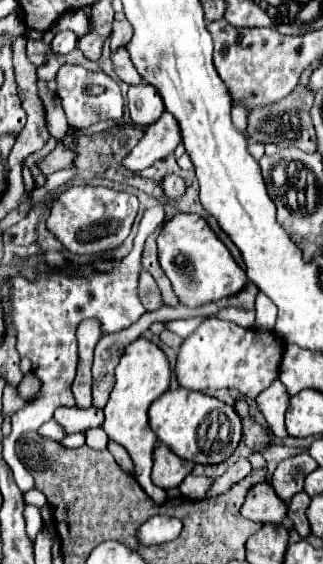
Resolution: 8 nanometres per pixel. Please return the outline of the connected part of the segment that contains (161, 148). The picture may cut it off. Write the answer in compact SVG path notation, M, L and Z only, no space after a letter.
M164 112L160 120L146 128L144 138L132 148L132 152L124 158L122 166L130 172L140 172L152 166L156 160L166 158L174 152L174 148L182 142L180 128L170 112Z

